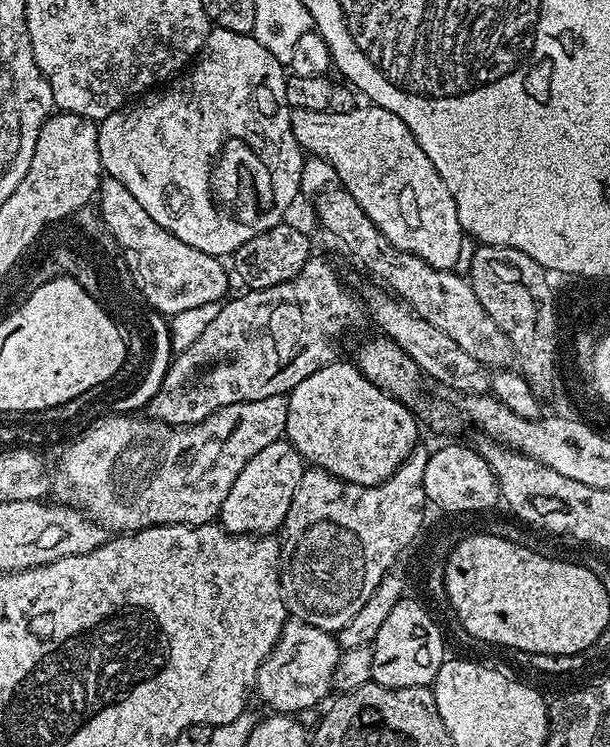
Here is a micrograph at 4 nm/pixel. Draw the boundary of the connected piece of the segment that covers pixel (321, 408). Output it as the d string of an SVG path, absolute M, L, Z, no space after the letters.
M333 360L320 367L314 374L302 378L302 382L293 386L292 391L287 393L287 398L288 413L284 436L309 465L326 470L351 484L374 486L390 479L404 466L404 460L418 446L416 435L419 434L421 425L415 413L395 396L370 382L353 361Z

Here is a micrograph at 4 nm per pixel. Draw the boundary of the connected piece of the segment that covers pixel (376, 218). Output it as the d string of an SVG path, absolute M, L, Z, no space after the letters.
M360 104L349 113L334 114L328 110L312 111L293 108L291 132L301 148L311 155L325 158L336 170L339 185L358 202L373 224L393 246L402 252L424 259L438 270L454 269L464 233L458 222L458 210L450 190L434 164L427 158L417 139L402 118L373 104Z

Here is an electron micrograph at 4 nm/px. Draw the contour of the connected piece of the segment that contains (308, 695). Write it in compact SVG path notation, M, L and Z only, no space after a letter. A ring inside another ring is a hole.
M295 618L289 619L274 650L258 670L255 695L276 714L301 714L319 700L327 701L328 691L331 693L334 688L332 679L341 651L333 633Z

